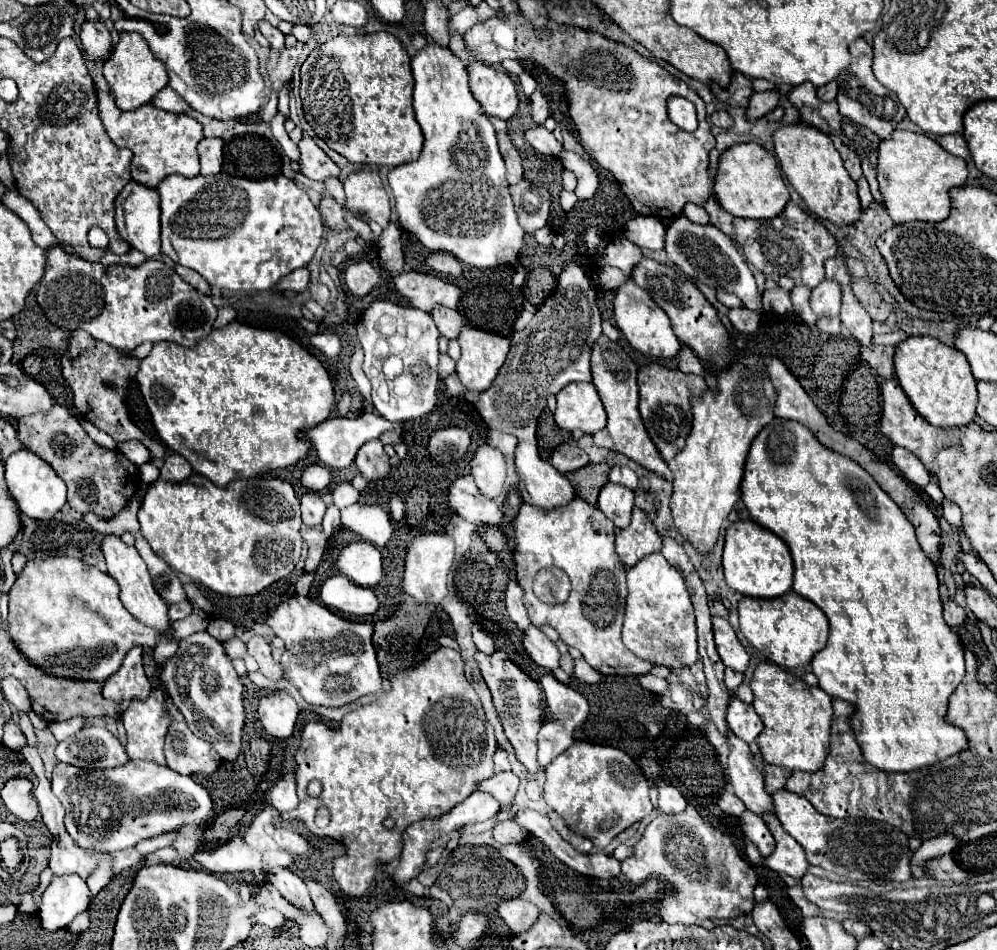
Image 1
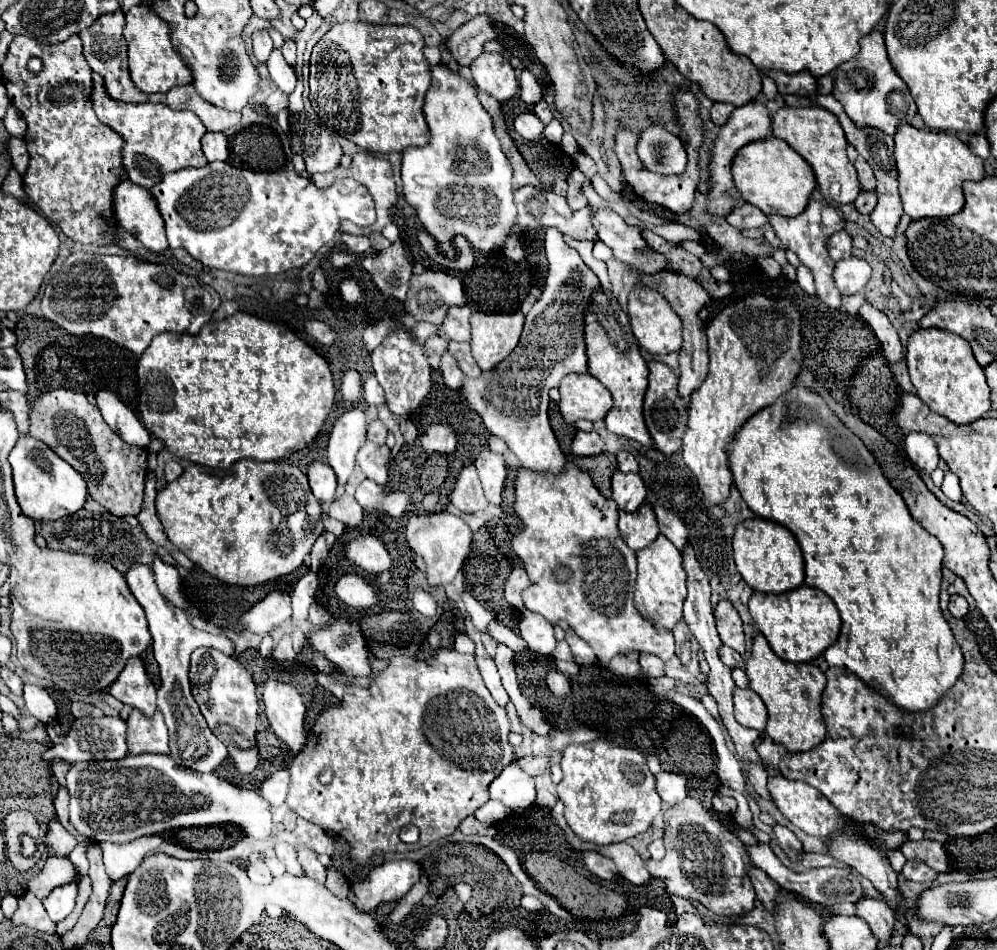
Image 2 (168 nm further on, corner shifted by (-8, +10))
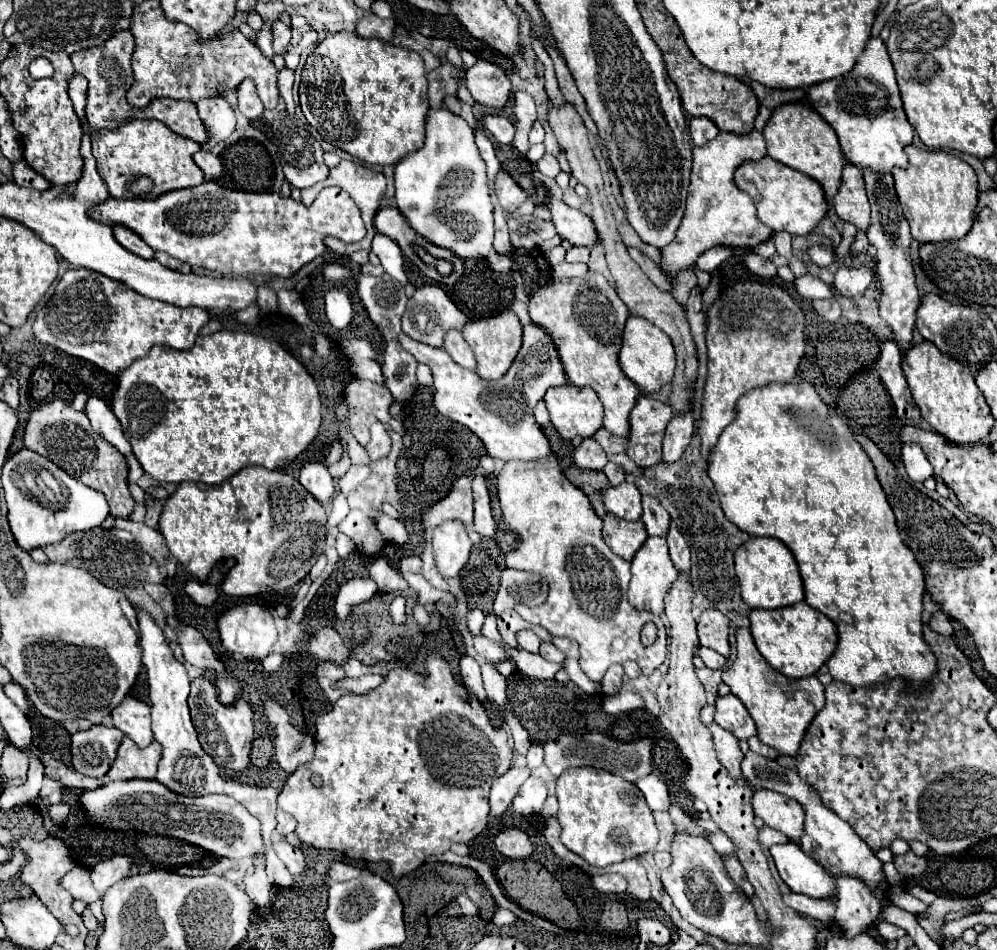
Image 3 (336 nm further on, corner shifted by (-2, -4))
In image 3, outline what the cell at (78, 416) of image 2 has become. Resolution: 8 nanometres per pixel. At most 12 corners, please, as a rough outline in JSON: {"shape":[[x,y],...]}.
{"shape":[[33,410],[25,448],[103,492],[113,518],[135,500],[125,456],[85,412]]}

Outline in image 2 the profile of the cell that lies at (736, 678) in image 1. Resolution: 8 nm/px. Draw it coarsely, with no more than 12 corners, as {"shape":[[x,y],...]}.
{"shape":[[721,646],[721,662],[729,668],[743,664],[741,654]]}

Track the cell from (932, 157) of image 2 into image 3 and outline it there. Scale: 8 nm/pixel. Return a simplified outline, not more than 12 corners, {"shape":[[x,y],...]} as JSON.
{"shape":[[907,146],[891,172],[911,236],[963,238],[979,194],[949,152]]}

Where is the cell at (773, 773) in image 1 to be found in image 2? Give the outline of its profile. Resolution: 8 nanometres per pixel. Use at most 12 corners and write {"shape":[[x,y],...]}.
{"shape":[[767,734],[757,746],[761,758],[777,770],[785,756],[785,746],[773,742]]}

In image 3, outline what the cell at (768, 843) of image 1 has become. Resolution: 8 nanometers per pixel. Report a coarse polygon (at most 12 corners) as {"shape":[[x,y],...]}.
{"shape":[[795,842],[771,846],[781,880],[811,898],[833,896],[833,876]]}

